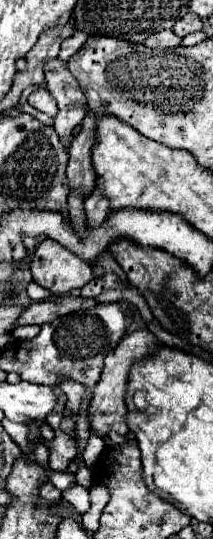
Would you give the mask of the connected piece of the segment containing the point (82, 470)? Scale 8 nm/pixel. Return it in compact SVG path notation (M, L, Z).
M77 460L79 462L79 470L77 470L77 474L75 474L75 480L77 480L77 484L79 486L83 486L83 488L91 488L91 480L93 480L93 476L91 476L91 472L89 472L89 468L85 466L85 462L83 460Z

